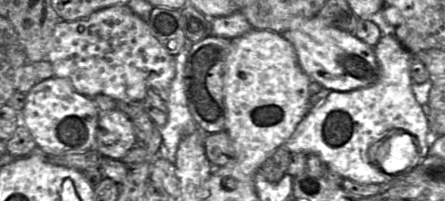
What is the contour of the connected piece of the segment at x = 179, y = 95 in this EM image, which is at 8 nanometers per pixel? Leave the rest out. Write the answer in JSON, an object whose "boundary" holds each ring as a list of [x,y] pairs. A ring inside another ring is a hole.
{"boundary":[[[186,40],[175,61],[175,76],[167,95],[168,120],[161,129],[162,143],[166,147],[167,159],[173,164],[181,140],[199,127],[191,115],[185,93],[185,66],[189,51],[195,42]]]}

